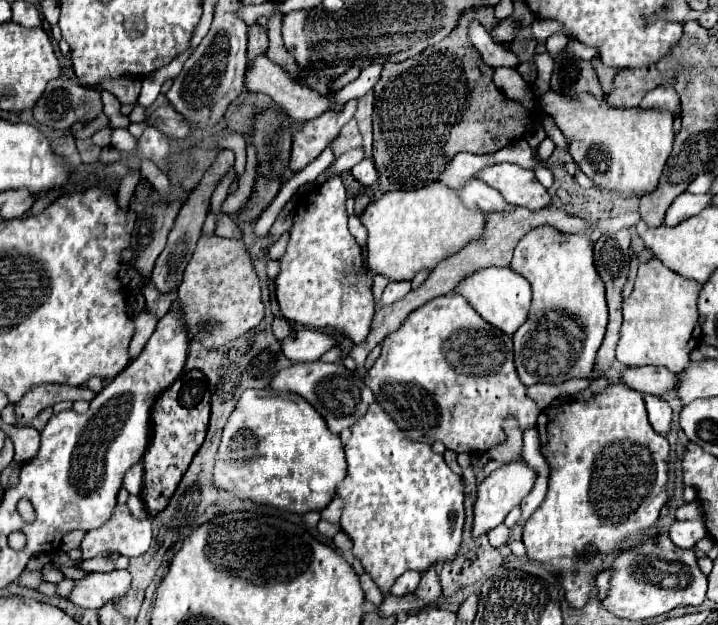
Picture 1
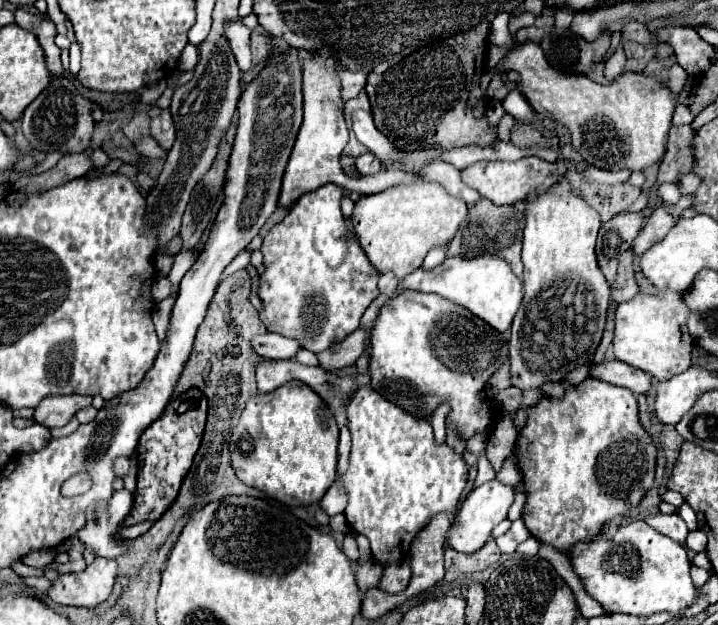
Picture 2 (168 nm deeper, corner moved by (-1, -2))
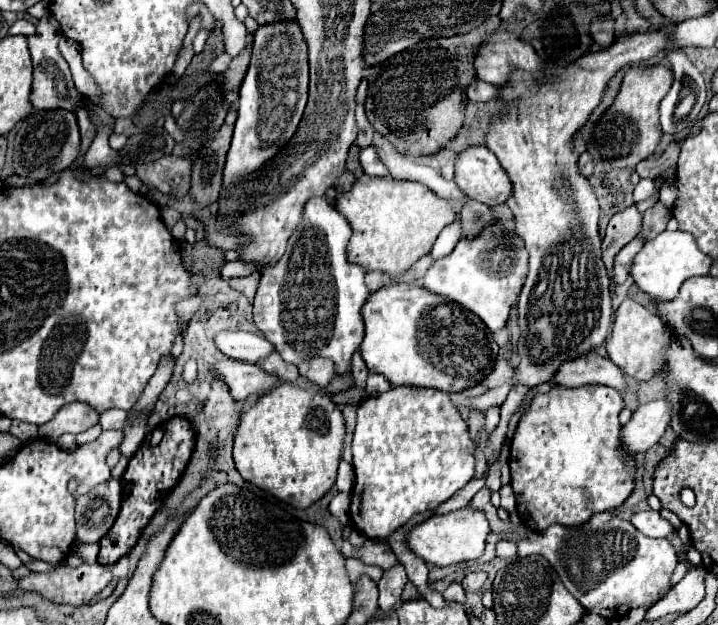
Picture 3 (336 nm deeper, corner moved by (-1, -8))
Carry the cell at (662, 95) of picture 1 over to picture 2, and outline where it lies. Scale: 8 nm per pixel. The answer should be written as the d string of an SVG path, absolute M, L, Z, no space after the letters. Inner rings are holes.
M673 65L671 71L669 71L669 79L667 79L667 87L673 91L673 93L679 93L683 89L683 83L685 83L685 69L681 65Z

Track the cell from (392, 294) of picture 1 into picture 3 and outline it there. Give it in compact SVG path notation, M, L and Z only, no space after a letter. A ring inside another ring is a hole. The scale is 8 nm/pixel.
M487 227L473 241L461 239L453 253L433 263L425 277L423 287L435 295L447 297L461 307L473 311L493 333L503 329L509 317L509 301L515 301L527 273L527 251L523 241L513 231Z

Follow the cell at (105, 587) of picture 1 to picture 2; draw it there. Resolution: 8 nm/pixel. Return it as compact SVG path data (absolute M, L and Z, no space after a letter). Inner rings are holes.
M95 557L91 565L85 567L81 573L65 573L51 581L47 595L61 605L75 605L75 607L97 607L103 603L115 583L117 577L117 563L115 559Z

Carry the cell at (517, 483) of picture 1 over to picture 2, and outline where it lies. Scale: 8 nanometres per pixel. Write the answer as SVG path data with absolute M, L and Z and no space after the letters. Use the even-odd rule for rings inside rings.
M493 479L493 481L485 483L485 485L481 485L479 489L471 491L469 497L463 501L459 513L455 515L451 527L449 527L447 535L445 535L447 547L453 547L459 553L475 553L475 551L479 551L485 545L485 541L489 539L493 527L507 517L507 509L511 507L513 497L515 497L513 487L503 485L497 479Z

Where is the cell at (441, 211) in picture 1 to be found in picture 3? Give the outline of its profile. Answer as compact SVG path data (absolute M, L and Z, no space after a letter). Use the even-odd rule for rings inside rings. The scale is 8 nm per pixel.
M367 175L359 177L349 193L337 197L337 211L349 221L353 229L353 237L347 247L349 263L357 263L365 271L381 271L389 277L401 277L403 273L407 273L417 259L421 259L431 251L441 229L445 229L457 219L451 201L435 195L421 183L399 183L393 181L391 177L367 177Z

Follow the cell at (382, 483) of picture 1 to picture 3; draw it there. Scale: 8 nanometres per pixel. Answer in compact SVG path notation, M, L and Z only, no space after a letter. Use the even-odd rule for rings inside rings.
M391 387L385 393L363 399L357 409L357 427L353 435L355 487L349 509L353 527L367 539L389 539L391 533L403 527L413 515L435 509L473 479L473 453L475 445L469 437L469 427L443 391Z

